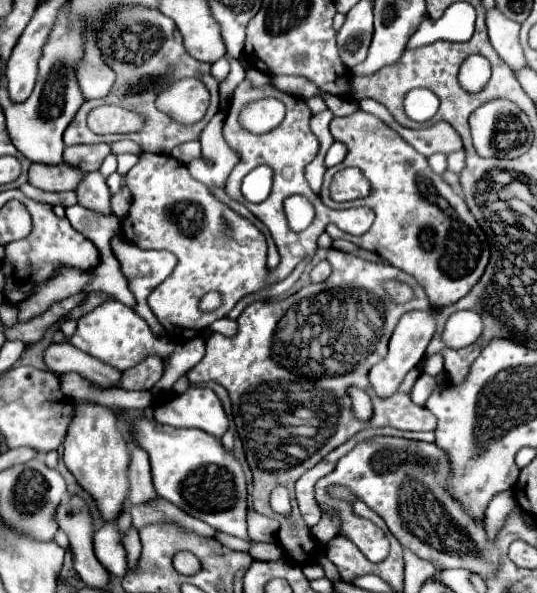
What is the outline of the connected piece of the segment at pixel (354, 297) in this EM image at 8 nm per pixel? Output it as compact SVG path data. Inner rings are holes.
M328 249L328 263L332 265L332 275L318 285L306 285L294 295L282 299L282 301L254 301L248 305L240 317L236 319L238 323L238 333L234 337L226 337L220 333L212 333L206 341L206 355L204 359L188 371L188 379L192 385L196 383L208 383L216 381L222 387L228 389L230 399L232 399L232 409L234 409L234 421L236 429L240 433L240 439L244 443L246 459L250 463L250 469L254 473L254 491L252 491L252 503L256 513L272 517L272 509L268 505L270 493L274 487L282 485L290 491L292 505L296 507L294 501L294 483L302 473L312 469L320 459L324 459L330 451L340 447L344 441L348 441L354 433L358 431L348 431L344 425L344 409L352 409L352 399L348 397L350 387L364 389L374 405L374 415L370 421L362 421L360 429L366 427L382 427L390 425L396 429L406 431L434 431L436 429L436 417L426 409L418 407L412 403L410 393L412 385L416 383L420 369L412 369L404 383L400 385L398 393L394 393L388 399L376 397L368 383L368 371L384 353L388 353L388 337L392 337L392 331L398 323L398 319L410 311L410 309L428 309L428 297L422 293L422 287L412 279L408 273L384 263L370 263L360 257ZM388 279L396 279L402 283L408 283L414 291L412 301L408 303L392 303L388 293L384 291L382 283ZM288 427L312 427L316 433L312 437L300 437L298 443L290 443Z

